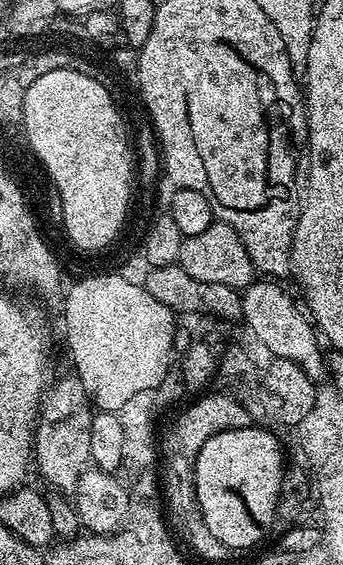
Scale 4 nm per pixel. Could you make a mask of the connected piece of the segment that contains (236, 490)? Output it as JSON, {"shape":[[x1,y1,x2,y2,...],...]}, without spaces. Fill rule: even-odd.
{"shape":[[226,429,213,435,195,456,195,499,203,513,209,531,219,540,220,546,247,549,263,537,263,529,275,524,275,504,279,502,279,489,283,485,283,449,267,429]]}

